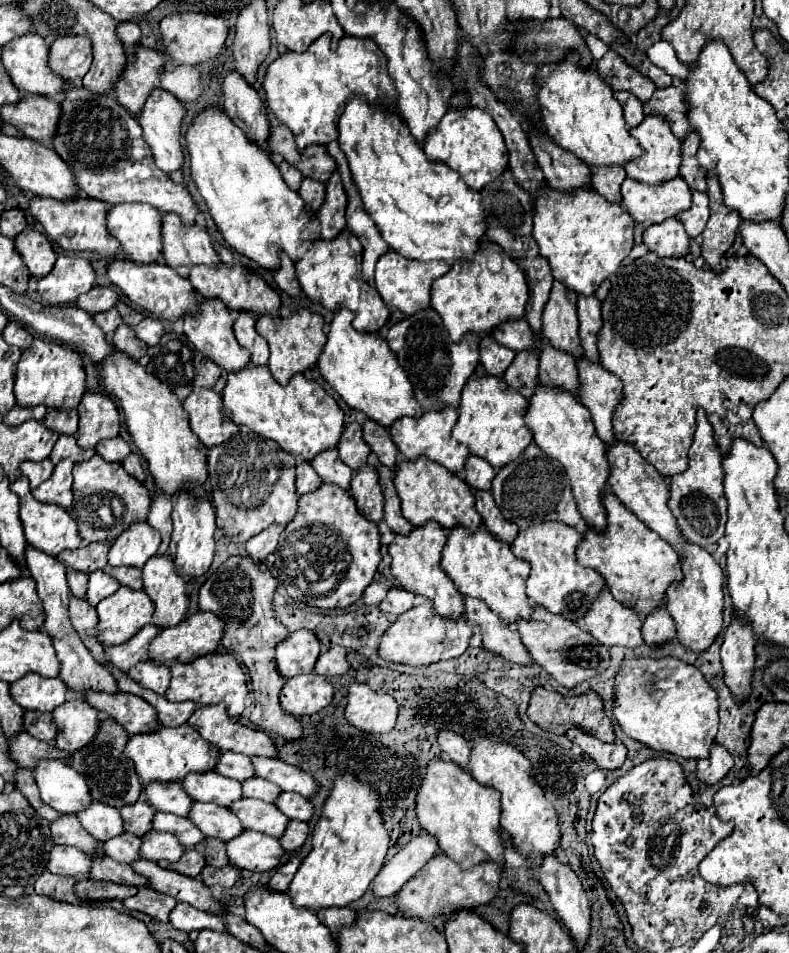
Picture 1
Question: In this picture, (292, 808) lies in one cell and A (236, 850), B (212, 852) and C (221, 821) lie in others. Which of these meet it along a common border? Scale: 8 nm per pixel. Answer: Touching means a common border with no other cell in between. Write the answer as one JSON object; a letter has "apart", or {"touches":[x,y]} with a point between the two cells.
{"A":"apart","B":"apart","C":"apart"}

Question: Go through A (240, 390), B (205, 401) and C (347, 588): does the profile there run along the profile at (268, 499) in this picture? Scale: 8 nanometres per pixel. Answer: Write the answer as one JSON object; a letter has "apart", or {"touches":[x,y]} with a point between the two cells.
{"A":{"touches":[270,439]},"B":{"touches":[227,439]},"C":{"touches":[296,505]}}

